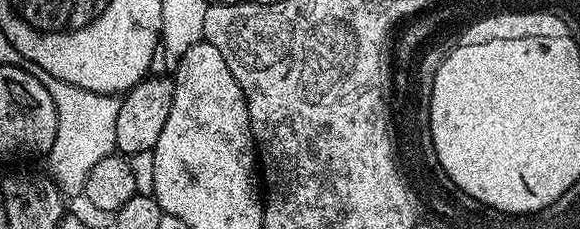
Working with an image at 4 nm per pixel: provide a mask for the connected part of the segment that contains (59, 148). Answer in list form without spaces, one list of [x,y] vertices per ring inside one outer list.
[[[30,65],[28,71],[42,84],[44,91],[48,91],[48,95],[52,95],[52,103],[56,107],[56,115],[58,116],[56,122],[58,130],[55,133],[53,130],[52,140],[48,145],[48,158],[50,157],[49,176],[53,177],[55,183],[58,184],[58,189],[67,198],[76,195],[78,197],[83,192],[85,181],[96,163],[116,153],[115,98],[104,93],[93,93],[84,87],[76,87],[72,83],[64,83],[60,79],[56,79],[56,75],[48,75],[48,71],[44,71],[44,67]]]

